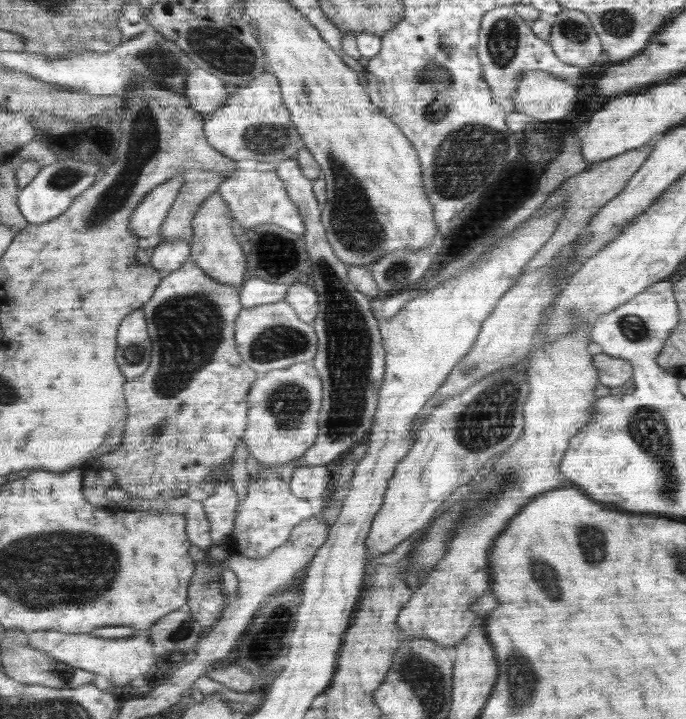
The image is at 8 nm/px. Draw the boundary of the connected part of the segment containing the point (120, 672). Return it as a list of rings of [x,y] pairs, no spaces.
[[[39,630],[30,634],[30,643],[58,661],[70,663],[84,670],[109,678],[120,687],[130,687],[137,680],[145,681],[159,674],[158,654],[154,653],[154,645],[148,638],[148,630],[139,631],[134,637],[121,639],[98,638],[92,633],[67,633],[58,630]]]

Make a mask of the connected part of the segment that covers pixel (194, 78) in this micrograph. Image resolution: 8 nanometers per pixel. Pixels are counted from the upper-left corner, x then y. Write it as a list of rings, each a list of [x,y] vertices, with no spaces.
[[[196,68],[186,74],[183,92],[193,109],[204,116],[220,108],[229,96],[230,87],[214,74]]]

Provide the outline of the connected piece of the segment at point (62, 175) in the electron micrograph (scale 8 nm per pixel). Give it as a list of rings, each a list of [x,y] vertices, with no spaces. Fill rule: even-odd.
[[[73,157],[60,159],[58,163],[44,167],[32,183],[22,190],[20,202],[22,213],[31,223],[36,224],[44,224],[62,216],[93,186],[97,181],[96,176],[101,174],[101,171],[102,162],[94,160],[86,162]]]

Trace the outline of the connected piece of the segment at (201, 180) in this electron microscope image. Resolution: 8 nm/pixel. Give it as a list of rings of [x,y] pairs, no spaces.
[[[204,169],[190,172],[186,184],[182,186],[177,200],[173,203],[164,224],[161,226],[159,239],[186,239],[192,240],[192,219],[196,210],[209,198],[221,182],[224,182],[222,173],[214,173]]]

